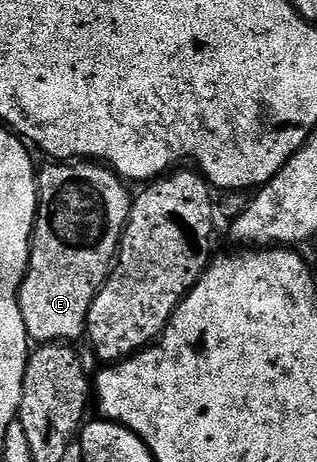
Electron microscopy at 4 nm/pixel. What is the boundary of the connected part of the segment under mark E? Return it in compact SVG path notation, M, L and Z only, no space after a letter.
M50 161L46 168L38 171L38 219L34 223L34 237L30 245L30 268L26 271L24 281L18 290L20 301L20 313L24 317L27 336L35 344L45 345L48 343L73 344L73 339L82 339L86 334L86 318L88 309L92 309L92 301L96 301L98 290L106 283L110 270L114 268L114 260L118 258L118 246L122 240L122 234L126 223L130 220L130 204L132 202L132 191L122 178L111 171L105 165L99 165L94 161Z

